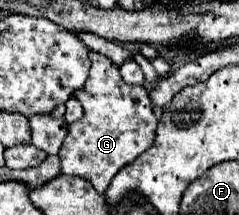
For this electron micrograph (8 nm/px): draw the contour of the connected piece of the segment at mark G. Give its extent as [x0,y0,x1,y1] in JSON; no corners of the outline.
[59,50,157,194]

